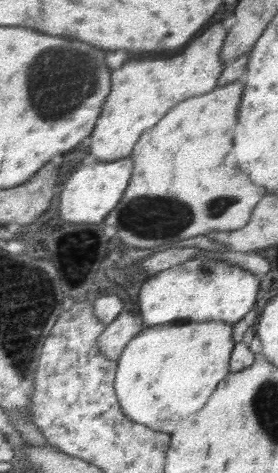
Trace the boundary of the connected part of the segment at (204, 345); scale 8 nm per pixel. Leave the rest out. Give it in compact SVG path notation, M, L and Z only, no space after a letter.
M222 321L186 322L172 326L168 324L145 326L128 341L117 359L114 391L121 410L133 422L141 423L144 427L152 426L152 430L173 434L180 420L204 408L218 382L228 374L228 362L234 348L234 340L232 325Z

